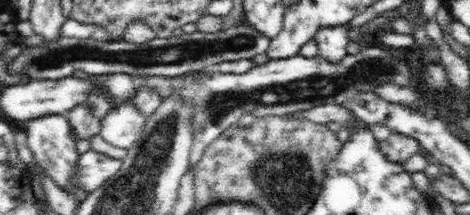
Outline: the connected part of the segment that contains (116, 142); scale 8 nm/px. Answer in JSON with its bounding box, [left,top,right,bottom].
[99,102,147,149]

